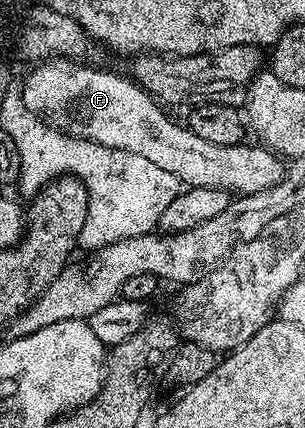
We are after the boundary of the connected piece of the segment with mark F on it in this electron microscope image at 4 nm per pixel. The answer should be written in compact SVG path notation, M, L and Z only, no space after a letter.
M45 59L30 69L33 70L30 71L25 86L19 90L19 96L21 102L30 111L36 113L42 121L51 123L54 129L59 129L70 137L82 137L84 141L90 141L96 145L134 153L143 159L151 159L151 163L155 163L155 167L163 167L163 171L169 174L170 178L178 182L186 181L184 183L186 186L221 188L233 195L244 195L263 191L279 183L282 177L286 176L287 169L282 158L260 144L207 143L207 139L199 139L199 135L192 133L184 124L176 125L165 114L168 112L128 76L120 77L117 73L108 73L105 67L83 65L68 59Z

